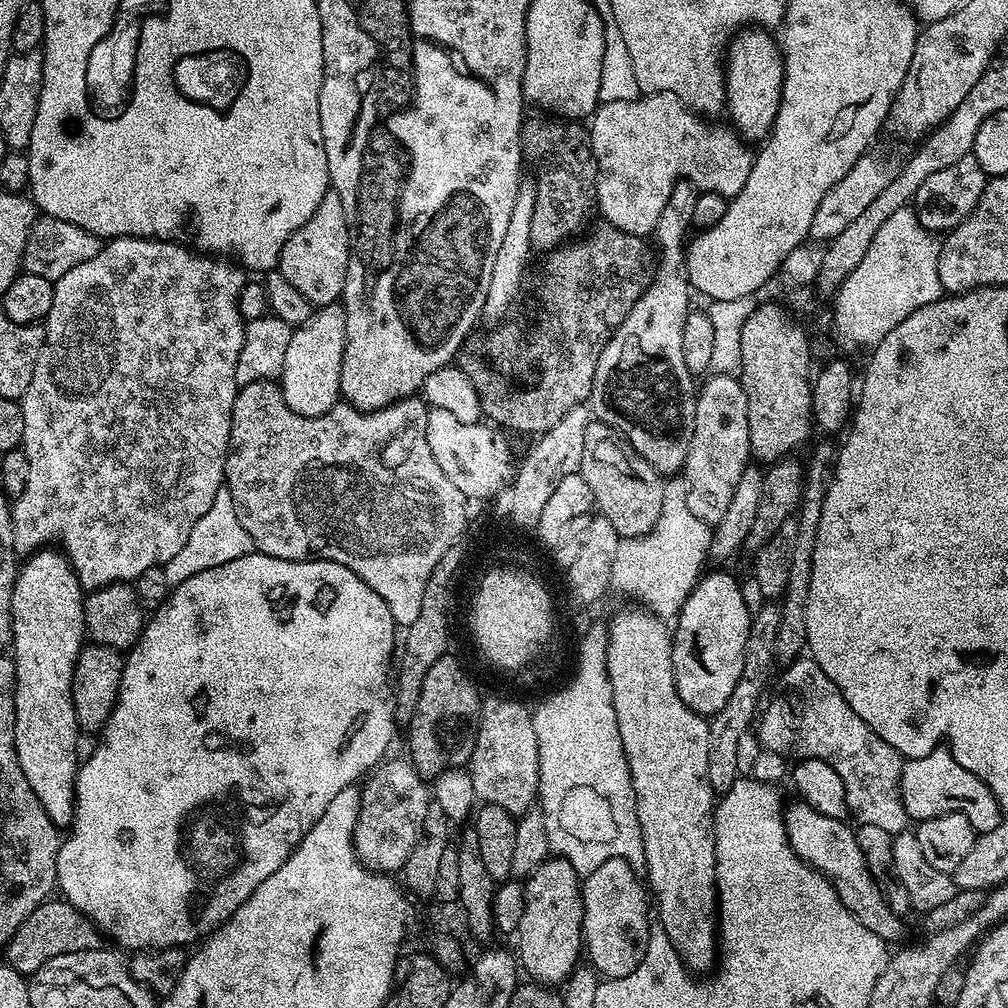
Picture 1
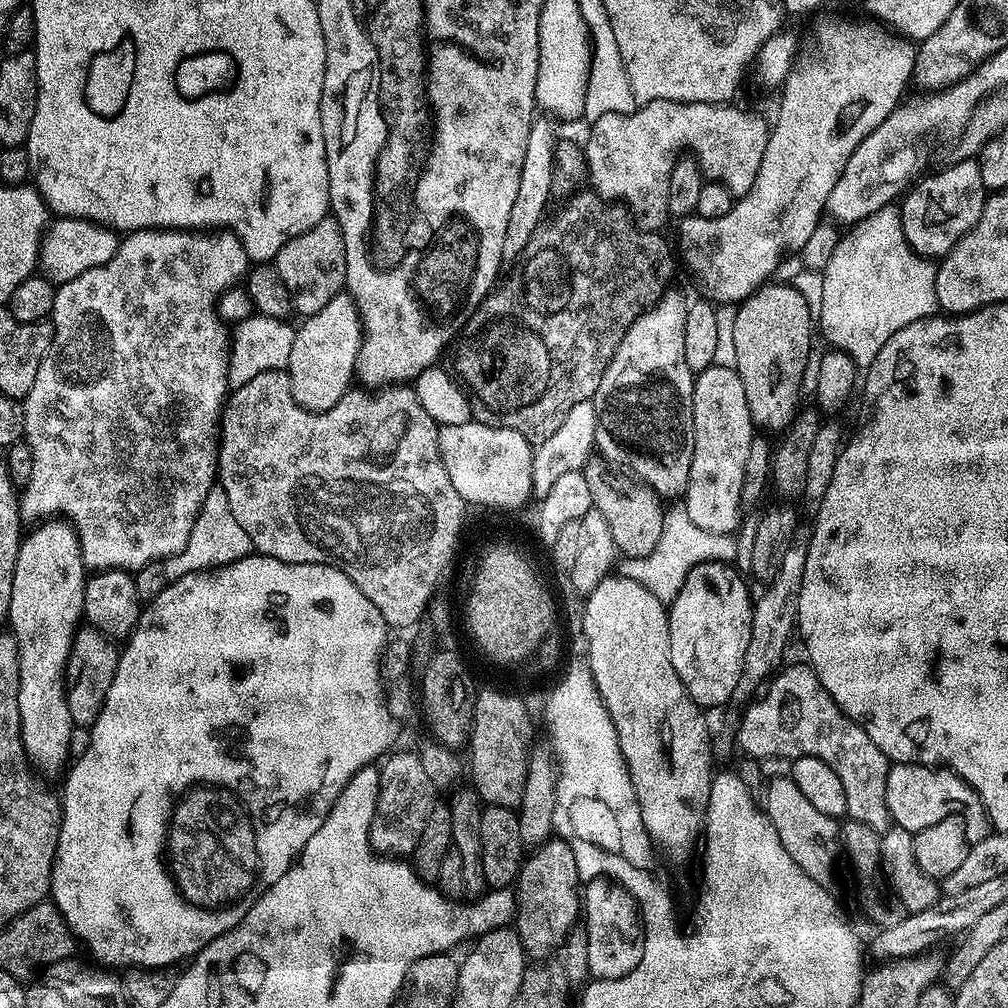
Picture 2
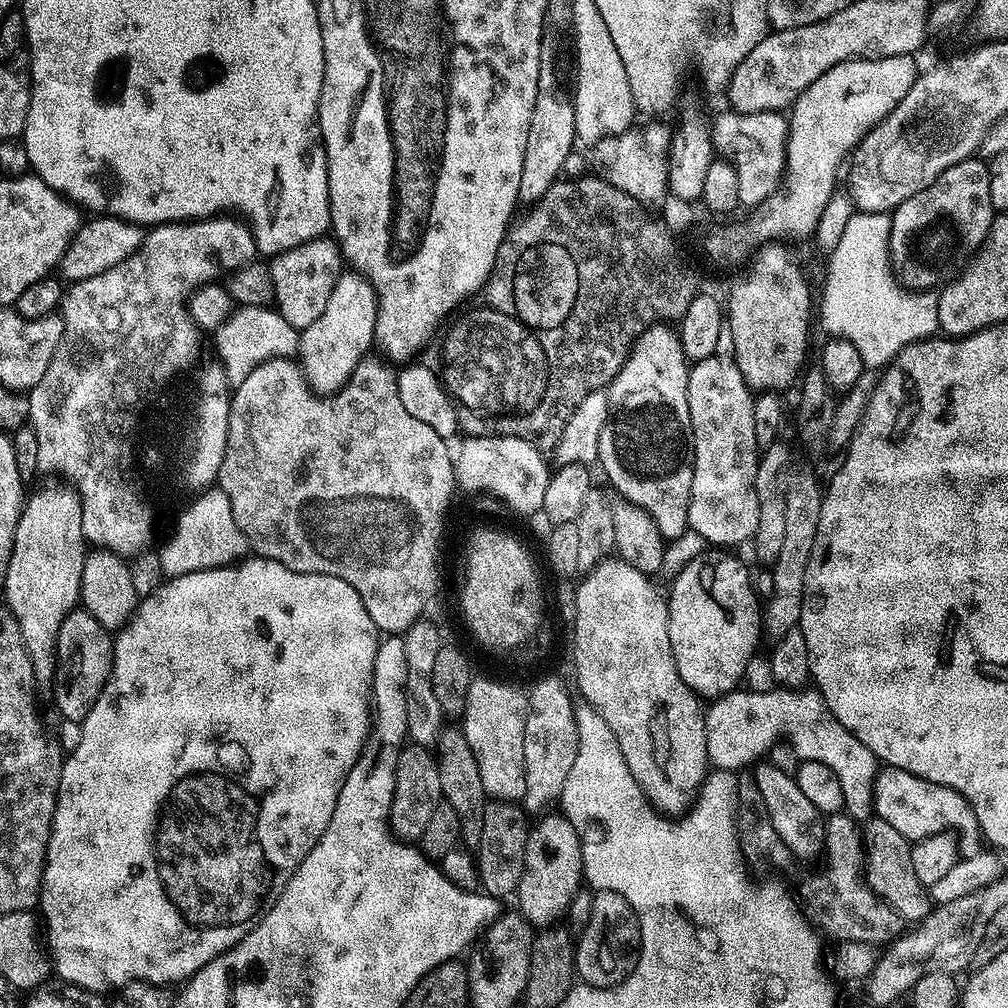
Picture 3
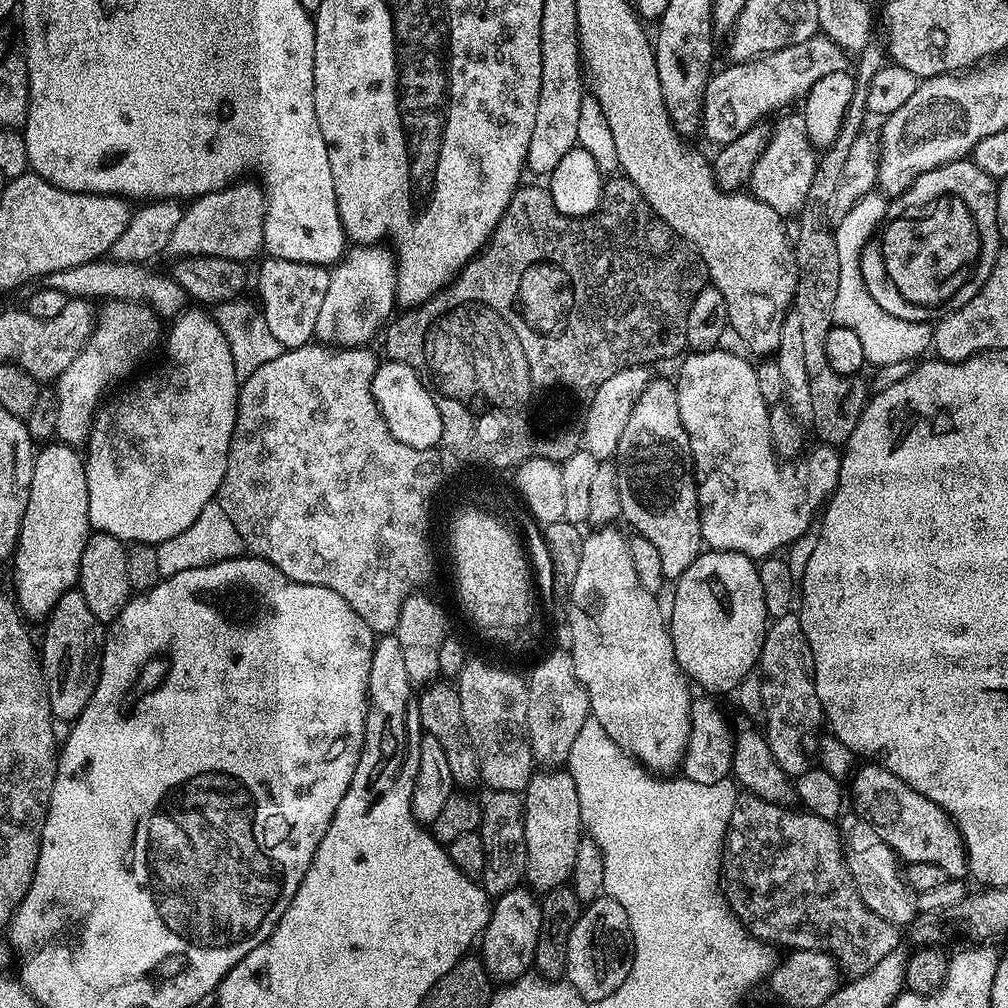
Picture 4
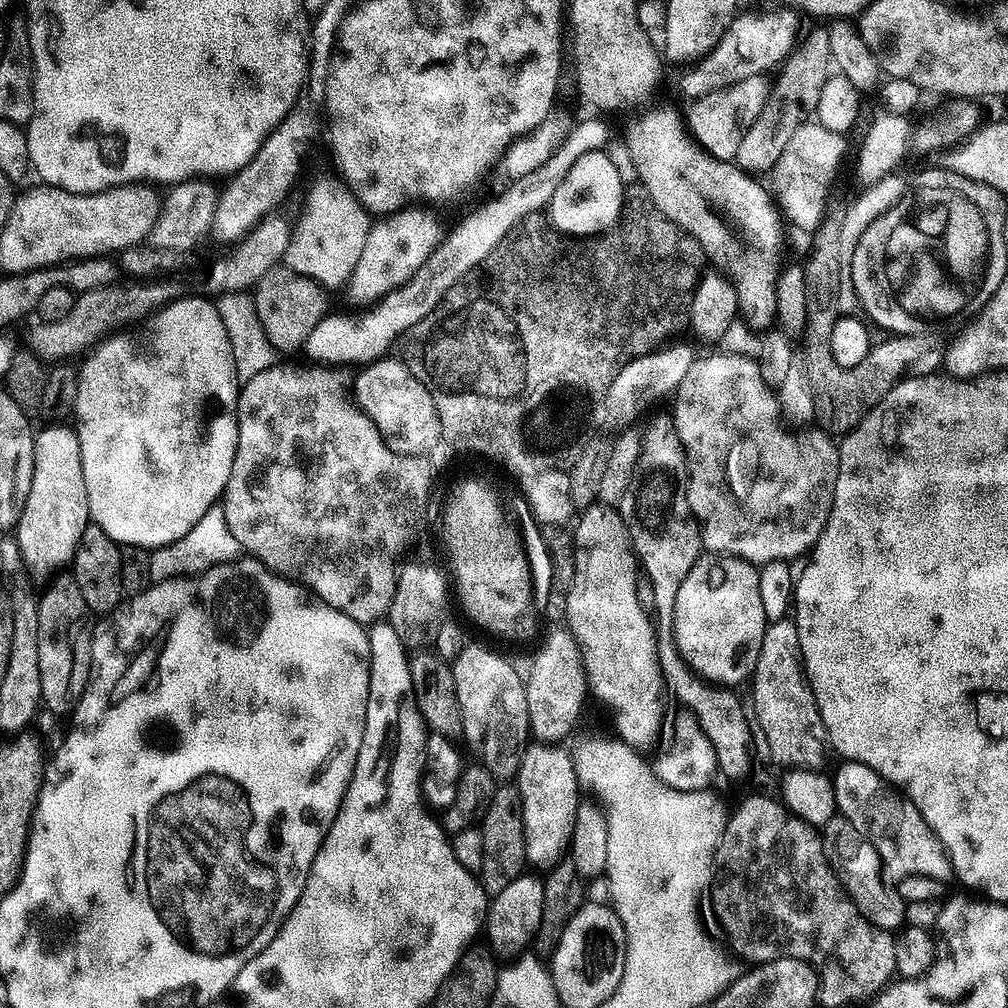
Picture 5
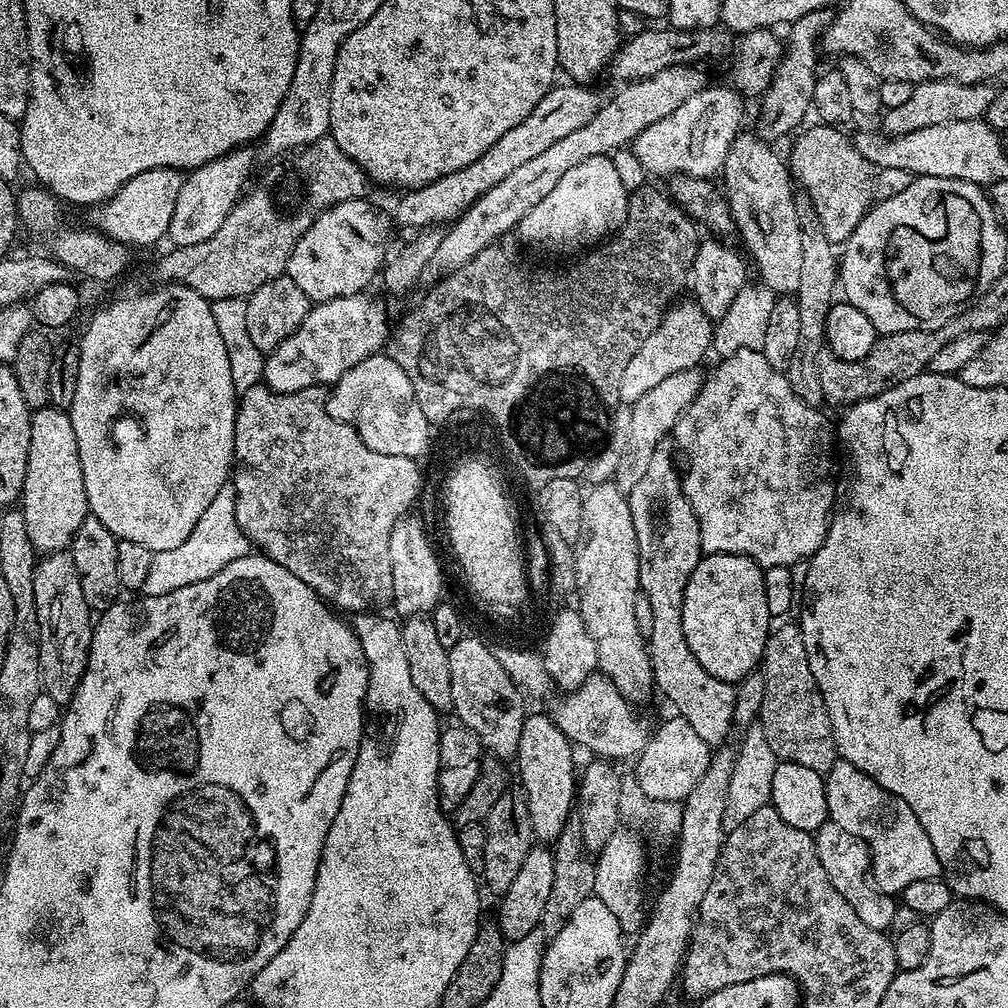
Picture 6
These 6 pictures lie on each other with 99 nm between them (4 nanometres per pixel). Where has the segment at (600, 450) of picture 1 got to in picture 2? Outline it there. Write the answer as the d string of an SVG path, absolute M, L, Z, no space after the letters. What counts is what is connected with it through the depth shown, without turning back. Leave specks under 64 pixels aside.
M599 458L589 460L582 471L587 484L590 485L593 508L602 510L602 518L606 518L610 534L614 534L617 553L629 560L641 560L651 554L658 546L658 538L662 538L664 533L666 508L660 505L663 504L661 499L635 479L611 472Z

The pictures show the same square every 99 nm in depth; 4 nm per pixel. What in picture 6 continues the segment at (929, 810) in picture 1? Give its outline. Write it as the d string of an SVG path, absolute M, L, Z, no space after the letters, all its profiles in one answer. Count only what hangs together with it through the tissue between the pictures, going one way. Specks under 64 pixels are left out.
M839 758L824 776L824 785L828 818L842 826L842 830L847 830L862 842L866 842L868 852L872 855L872 883L881 888L887 896L901 894L906 890L906 886L910 886L910 882L941 875L934 842L930 842L926 830L922 830L918 814L914 814L914 810L910 810L910 806L906 806L902 798L878 786L878 782L862 774L858 766Z

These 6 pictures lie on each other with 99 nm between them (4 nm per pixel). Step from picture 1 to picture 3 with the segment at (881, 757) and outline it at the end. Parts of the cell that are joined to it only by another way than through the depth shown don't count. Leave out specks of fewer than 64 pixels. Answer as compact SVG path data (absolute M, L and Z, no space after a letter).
M737 690L711 701L704 713L706 754L709 765L716 770L744 770L767 757L781 738L786 738L800 760L822 762L830 766L842 786L844 812L857 822L873 815L872 794L878 761L876 755L826 706L815 690L776 690L780 692L744 692Z

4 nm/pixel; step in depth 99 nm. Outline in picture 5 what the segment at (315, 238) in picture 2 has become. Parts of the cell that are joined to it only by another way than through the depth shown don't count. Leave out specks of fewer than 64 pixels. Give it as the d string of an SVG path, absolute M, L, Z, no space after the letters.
M287 266L269 269L254 286L254 299L258 310L258 322L266 330L266 338L275 346L277 353L292 352L307 345L314 326L329 311L328 296L321 285L310 276L303 276Z

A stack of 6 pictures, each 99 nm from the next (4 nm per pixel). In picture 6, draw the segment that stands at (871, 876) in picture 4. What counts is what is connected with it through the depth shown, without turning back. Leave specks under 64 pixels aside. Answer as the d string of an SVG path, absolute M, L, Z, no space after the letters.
M830 819L814 833L814 839L822 870L826 870L826 878L830 878L834 890L838 890L838 894L842 894L846 902L850 902L854 914L858 914L858 918L862 918L862 922L866 922L870 930L888 932L898 907L898 900L896 896L887 896L881 888L872 883L872 855L868 852L866 842L862 842L847 830L842 830L842 826Z

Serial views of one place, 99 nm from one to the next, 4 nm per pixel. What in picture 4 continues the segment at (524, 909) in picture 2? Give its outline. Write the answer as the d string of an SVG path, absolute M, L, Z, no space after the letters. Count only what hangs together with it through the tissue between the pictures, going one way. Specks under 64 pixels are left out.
M540 770L522 793L526 826L526 884L533 893L563 888L571 881L574 858L582 839L578 786L566 770Z

